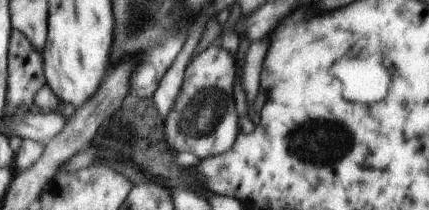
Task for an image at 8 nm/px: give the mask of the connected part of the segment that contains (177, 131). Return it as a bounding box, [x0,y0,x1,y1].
[158,45,238,160]

